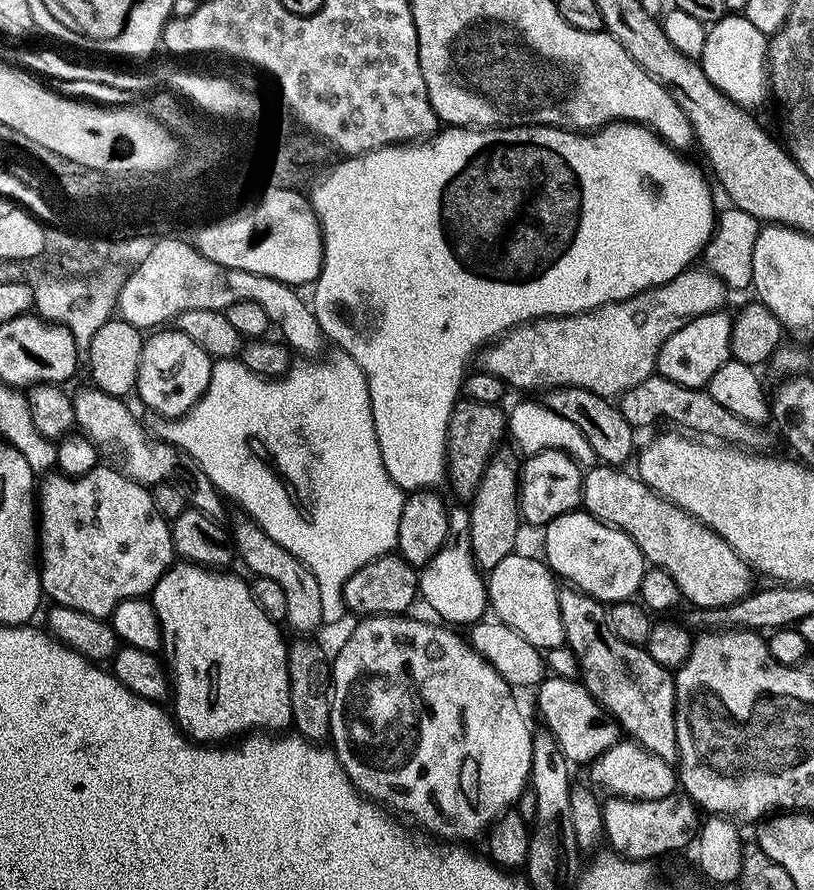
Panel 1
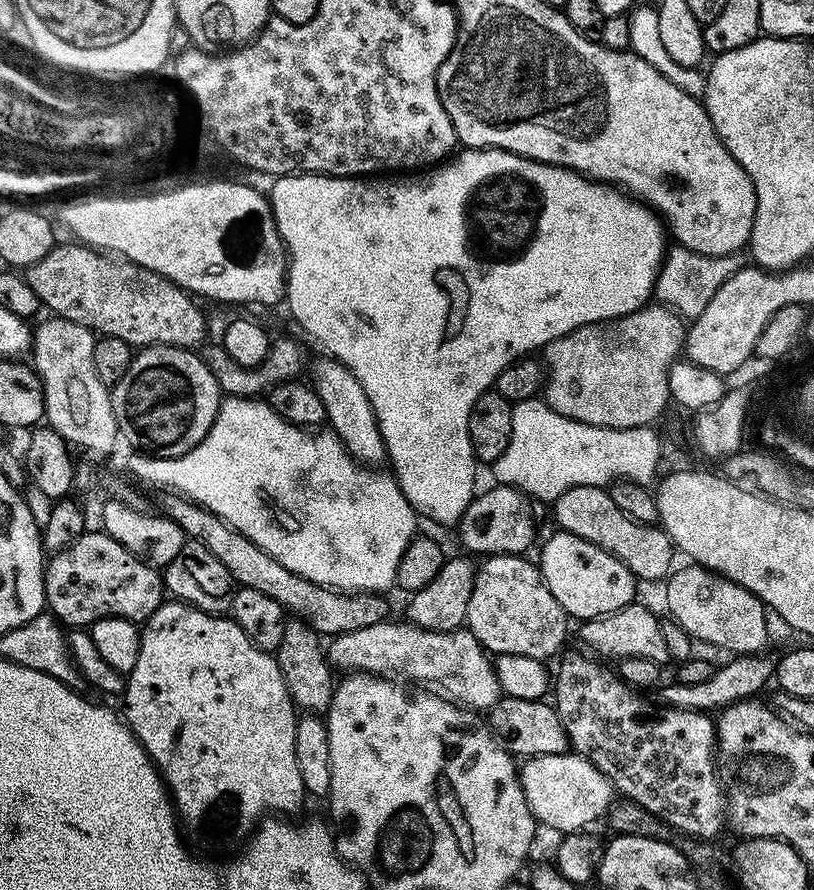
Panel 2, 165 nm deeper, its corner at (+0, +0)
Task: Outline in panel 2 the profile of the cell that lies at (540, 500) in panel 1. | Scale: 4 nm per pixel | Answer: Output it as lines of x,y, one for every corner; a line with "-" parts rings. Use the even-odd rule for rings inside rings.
491,486
484,493
473,495
470,506
462,514
458,525
460,544
468,552
477,552
480,558
489,556
518,556
527,553
527,548
536,540
536,516
532,513
533,501
517,488

